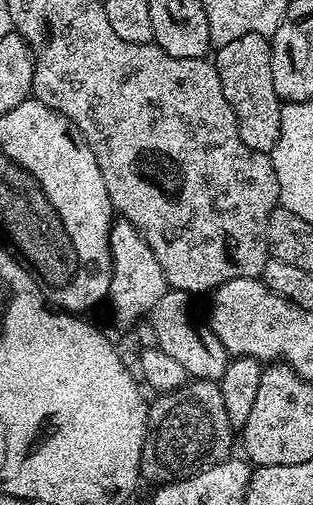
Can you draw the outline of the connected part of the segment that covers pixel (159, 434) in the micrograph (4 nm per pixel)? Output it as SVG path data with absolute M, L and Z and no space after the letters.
M197 379L187 380L186 384L179 387L176 391L171 393L163 393L155 396L149 402L148 412L146 415L146 438L144 439L144 447L140 455L140 474L143 478L146 477L153 483L165 483L167 481L182 481L186 477L195 477L200 471L204 471L213 465L219 465L222 461L227 460L231 456L230 448L236 445L236 430L228 423L228 411L224 407L224 395L220 395L220 387L216 381L199 381Z

